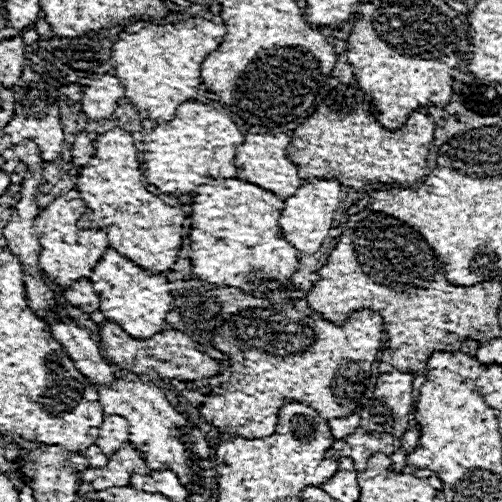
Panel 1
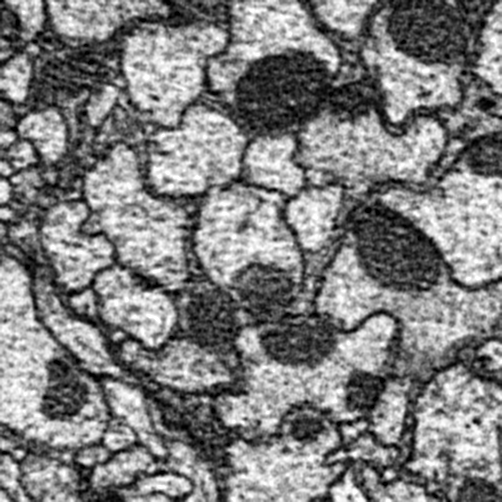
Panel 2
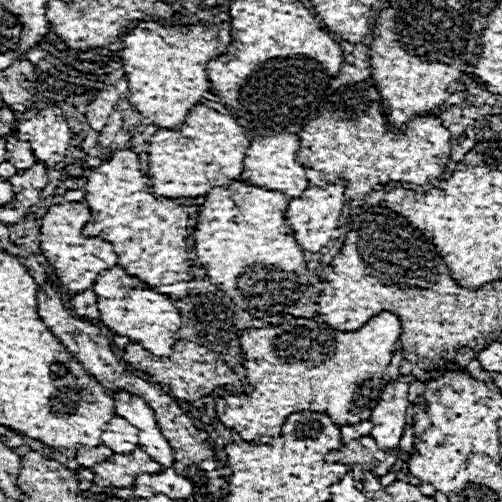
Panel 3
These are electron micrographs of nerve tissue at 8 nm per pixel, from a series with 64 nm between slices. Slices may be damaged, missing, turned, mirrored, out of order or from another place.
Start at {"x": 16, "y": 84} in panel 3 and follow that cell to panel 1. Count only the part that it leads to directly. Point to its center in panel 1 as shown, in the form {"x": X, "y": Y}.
{"x": 4, "y": 61}

